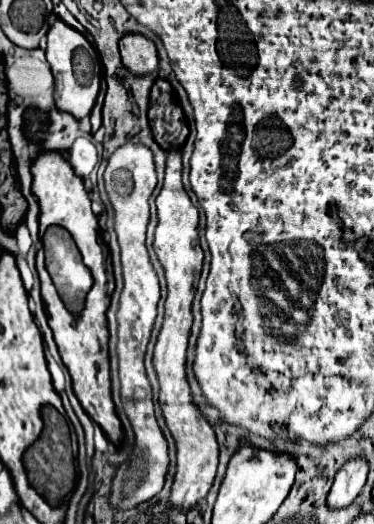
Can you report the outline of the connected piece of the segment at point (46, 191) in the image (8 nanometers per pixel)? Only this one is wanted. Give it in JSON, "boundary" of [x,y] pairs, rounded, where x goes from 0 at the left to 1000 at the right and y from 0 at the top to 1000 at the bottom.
{"boundary":[[[107,296],[96,311],[86,315],[86,368],[102,376],[107,387],[107,448],[134,429],[171,433],[193,456],[203,460],[225,506],[241,513],[251,544],[230,567],[230,586],[214,605],[198,605],[160,574],[144,540],[134,536],[134,525],[123,513],[102,513],[107,540],[112,540],[112,571],[118,586],[128,594],[128,620],[144,635],[144,651],[155,658],[155,674],[166,681],[166,693],[176,697],[198,750],[219,773],[219,781],[235,788],[235,796],[267,811],[267,819],[283,826],[289,842],[316,849],[326,842],[326,807],[310,792],[299,750],[294,750],[294,697],[289,697],[289,613],[283,613],[283,590],[294,582],[294,567],[305,559],[305,517],[299,517],[299,494],[294,494],[294,471],[273,456],[262,414],[246,403],[246,384],[235,376],[235,365],[225,361],[219,342],[193,326],[193,319],[166,303],[166,296]]]}

